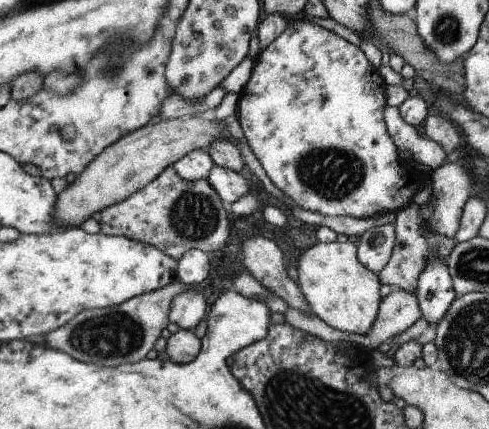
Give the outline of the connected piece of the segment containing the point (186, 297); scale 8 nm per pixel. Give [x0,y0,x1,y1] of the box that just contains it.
[171,290,205,330]

